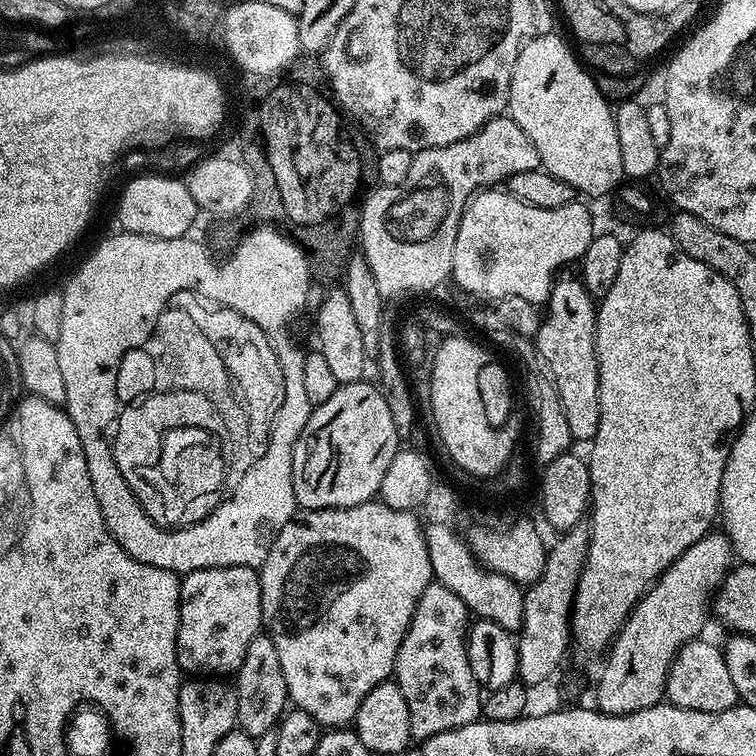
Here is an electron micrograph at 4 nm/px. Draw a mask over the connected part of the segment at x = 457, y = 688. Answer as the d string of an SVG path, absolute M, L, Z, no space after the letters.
M435 582L428 584L426 590L422 590L422 598L418 598L414 618L402 638L402 646L398 646L394 669L394 682L402 690L402 698L406 698L406 706L410 710L410 730L413 741L423 742L434 734L461 728L481 719L482 689L474 678L474 670L470 670L466 643L469 627L470 613L466 602L462 602L462 598L454 594L454 590Z

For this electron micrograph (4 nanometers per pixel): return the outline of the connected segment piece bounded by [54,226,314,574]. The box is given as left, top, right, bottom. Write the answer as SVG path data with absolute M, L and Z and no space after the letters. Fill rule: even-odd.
M263 226L253 228L247 233L236 245L234 251L225 259L224 265L215 264L213 253L209 251L203 243L192 242L185 238L178 240L159 240L153 236L143 236L142 234L134 234L133 232L117 231L117 236L112 236L109 240L104 240L88 257L84 260L84 265L73 274L68 280L68 285L62 288L64 297L62 298L62 334L58 334L55 340L55 346L58 350L58 363L62 369L62 379L66 381L66 398L64 399L63 407L68 413L70 422L74 422L74 430L78 430L78 442L82 442L82 454L86 454L86 470L90 474L90 486L94 486L94 498L98 498L98 510L102 510L102 518L106 522L106 526L110 530L110 534L118 542L118 546L122 546L122 550L126 550L126 554L130 554L138 562L142 562L146 566L158 566L162 570L170 570L177 574L187 574L194 570L202 570L203 568L225 568L226 566L246 566L247 568L259 569L263 564L270 541L276 537L282 526L286 526L286 522L290 522L293 516L297 515L298 505L296 495L294 494L294 446L298 446L298 438L302 434L302 430L306 430L306 422L312 413L313 404L310 398L306 398L306 389L304 383L304 375L302 374L302 362L304 361L306 352L299 343L292 340L288 328L292 320L299 317L305 311L307 302L307 292L310 285L310 263L309 257L303 247L295 239L289 238L283 231L277 230L272 226ZM182 292L200 293L202 295L216 297L216 300L223 301L223 304L231 305L233 309L238 310L238 314L242 314L246 318L250 318L250 322L258 322L264 327L264 331L268 332L268 336L272 339L272 344L275 345L276 352L279 353L280 362L283 364L285 372L285 384L287 384L286 402L283 404L280 416L277 417L275 428L272 428L271 445L265 450L262 458L258 458L244 470L242 478L231 489L236 495L236 501L224 504L224 508L218 508L209 514L202 522L197 524L189 524L187 528L178 528L175 530L165 530L158 524L153 524L152 519L144 511L144 507L138 502L136 495L130 490L128 480L122 478L122 470L118 470L118 466L114 462L114 450L112 449L112 438L114 429L118 419L118 413L121 411L122 404L115 400L115 384L114 378L117 377L118 366L121 360L129 355L131 348L143 349L148 341L152 338L152 331L156 329L158 318L162 314L162 306L166 302L173 300L173 297L179 296Z

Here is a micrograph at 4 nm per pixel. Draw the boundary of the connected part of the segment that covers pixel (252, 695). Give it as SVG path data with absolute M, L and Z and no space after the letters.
M267 634L256 636L250 646L246 646L246 658L242 658L242 666L234 673L234 687L238 702L236 722L239 731L257 738L279 725L290 701L286 678L282 678L282 662L278 662L278 649Z

